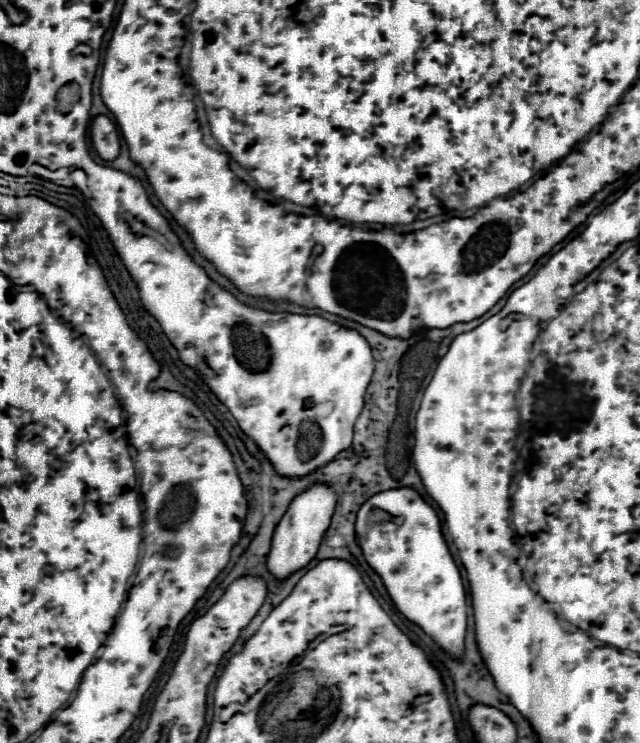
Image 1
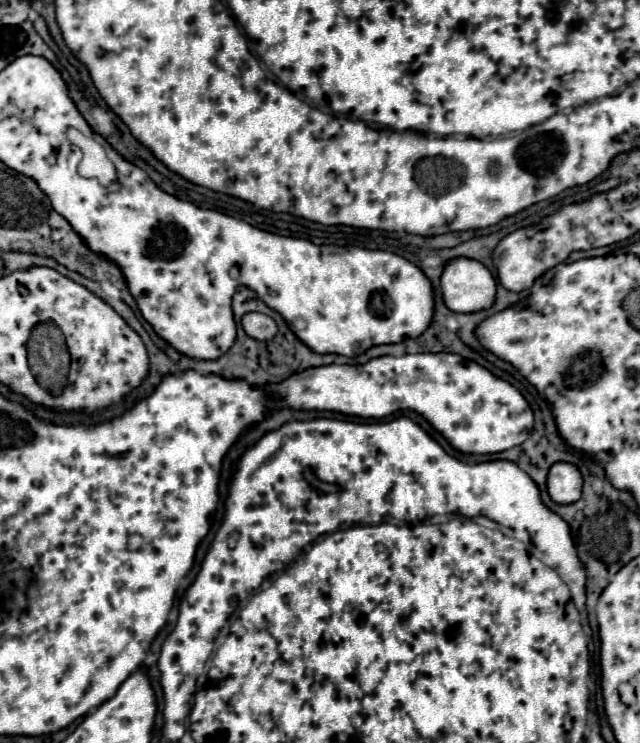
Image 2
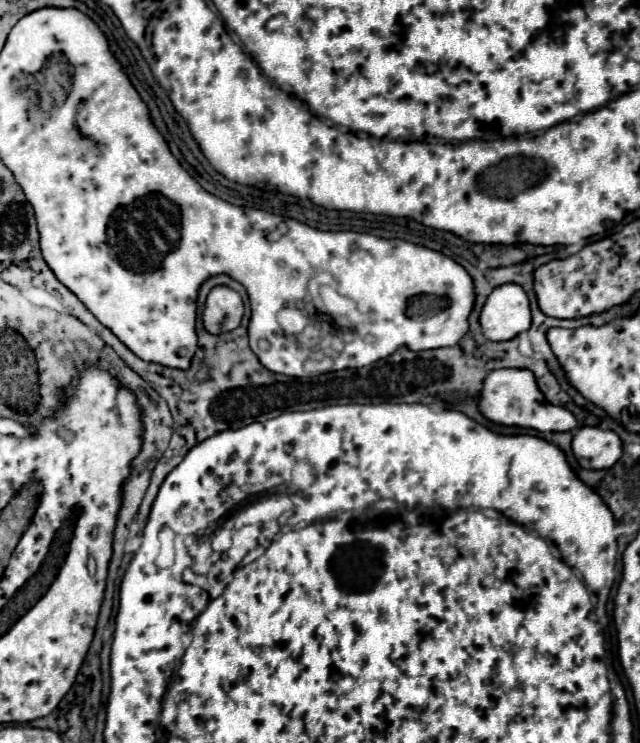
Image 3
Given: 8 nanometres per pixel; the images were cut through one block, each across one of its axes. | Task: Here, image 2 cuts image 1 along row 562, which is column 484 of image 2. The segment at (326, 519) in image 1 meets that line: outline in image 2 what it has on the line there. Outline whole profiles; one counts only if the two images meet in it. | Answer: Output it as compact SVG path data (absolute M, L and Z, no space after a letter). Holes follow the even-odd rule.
M452 258L440 276L444 304L452 312L478 312L490 308L496 296L496 280L486 266L472 258Z

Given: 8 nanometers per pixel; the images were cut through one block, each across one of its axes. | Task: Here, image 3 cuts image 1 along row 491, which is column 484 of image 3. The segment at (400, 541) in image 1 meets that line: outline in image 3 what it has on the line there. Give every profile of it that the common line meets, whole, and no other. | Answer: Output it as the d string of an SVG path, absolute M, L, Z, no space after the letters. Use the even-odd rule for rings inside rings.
M502 368L488 374L484 382L484 394L480 398L480 412L488 420L496 424L504 424L504 426L524 426L524 428L540 430L540 432L568 432L576 428L576 418L570 410L562 406L552 406L546 402L530 370Z

